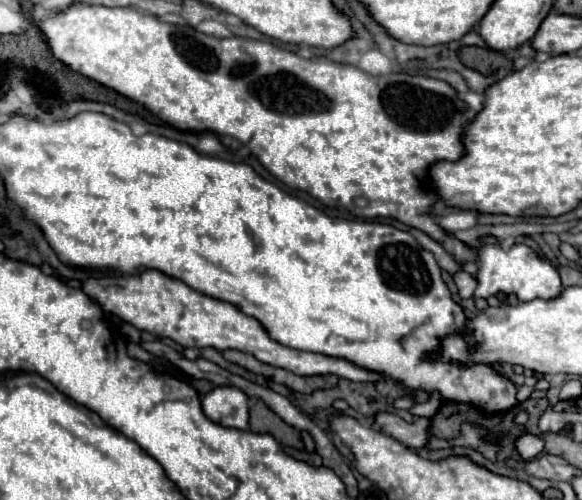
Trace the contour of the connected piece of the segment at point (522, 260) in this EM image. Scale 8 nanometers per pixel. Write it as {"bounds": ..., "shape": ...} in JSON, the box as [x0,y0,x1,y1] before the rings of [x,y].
{"bounds":[473,236,563,302],"shape":[[[483,236],[481,246],[477,248],[477,272],[473,274],[477,280],[475,298],[489,298],[495,294],[515,294],[521,302],[529,302],[531,298],[555,298],[563,290],[561,278],[557,270],[535,254],[527,244],[513,244],[509,250],[503,250],[497,238]]]}

